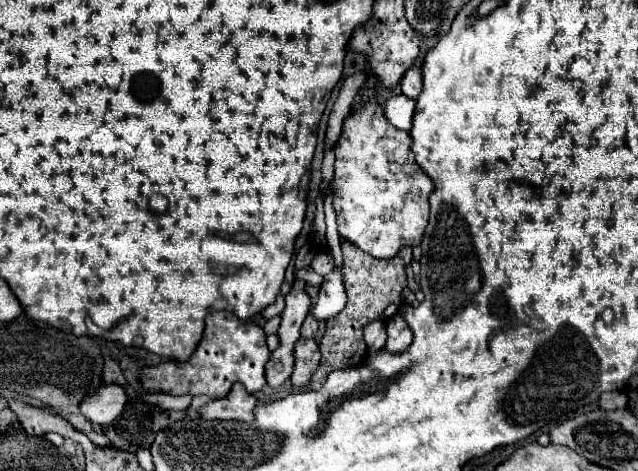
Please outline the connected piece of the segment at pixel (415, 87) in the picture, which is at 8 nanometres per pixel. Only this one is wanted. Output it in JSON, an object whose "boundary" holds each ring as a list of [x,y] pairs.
{"boundary":[[[414,66],[408,70],[404,78],[400,80],[400,88],[402,88],[402,94],[410,96],[410,98],[418,98],[420,92],[422,92],[422,70],[418,66]]]}

